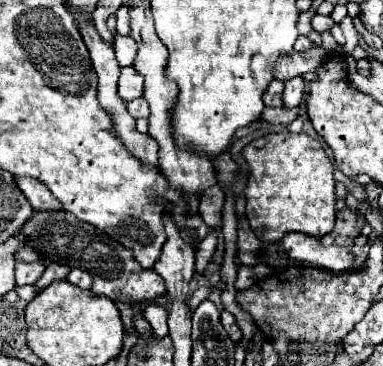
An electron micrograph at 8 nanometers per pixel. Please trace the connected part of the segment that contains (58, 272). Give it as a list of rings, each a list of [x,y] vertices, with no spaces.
[[[51,263],[47,269],[45,269],[45,273],[35,281],[35,289],[37,291],[43,291],[45,287],[49,287],[53,281],[61,281],[61,279],[65,279],[67,277],[67,273],[69,273],[69,267],[67,265],[59,265],[59,263]]]

